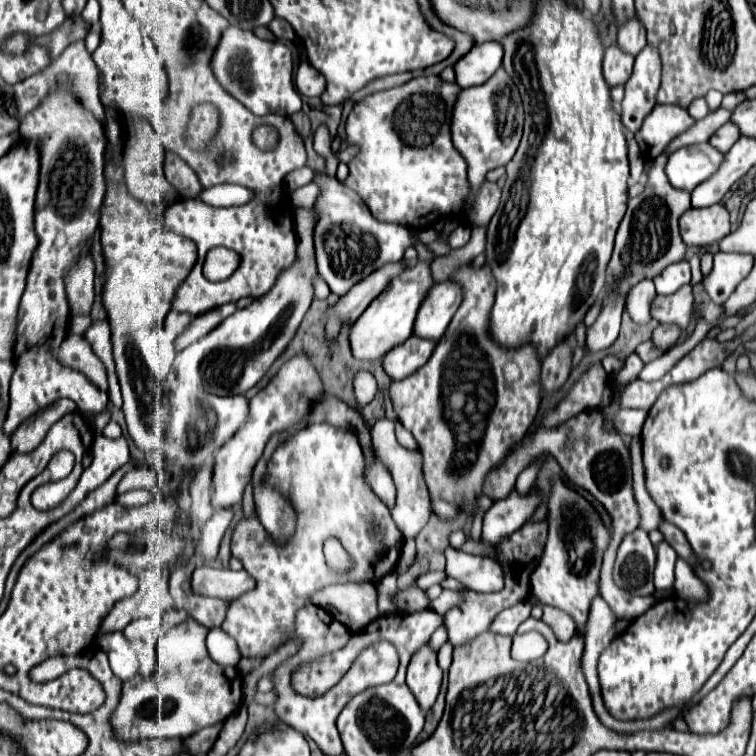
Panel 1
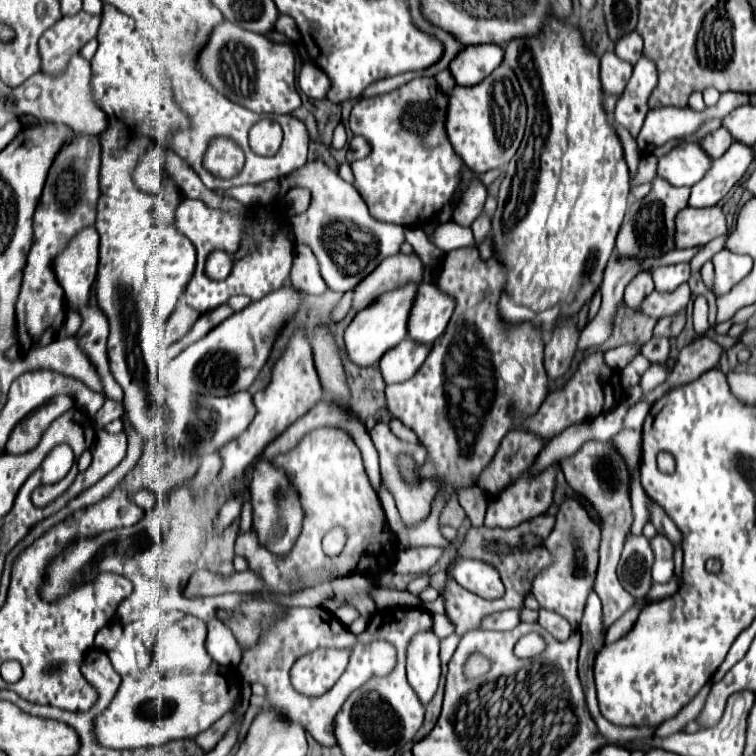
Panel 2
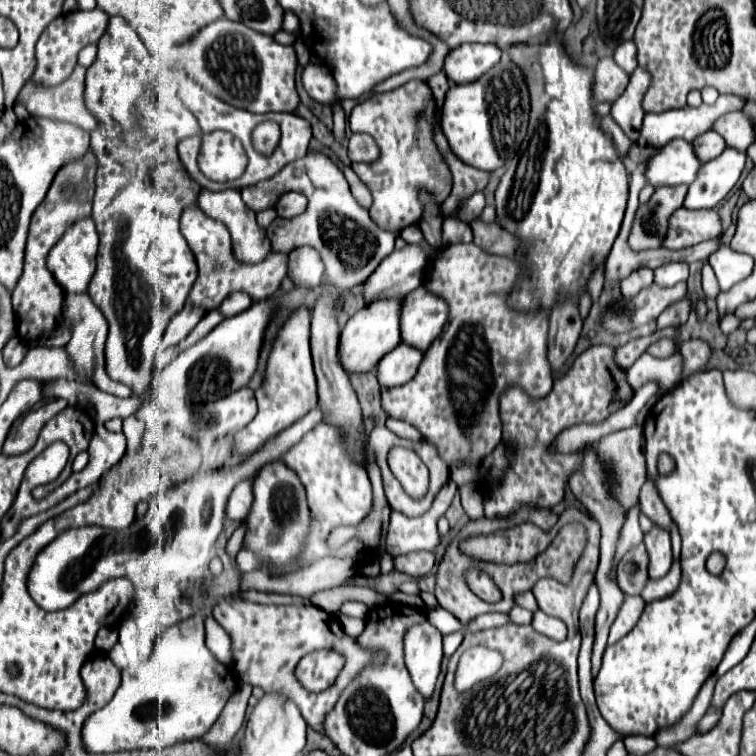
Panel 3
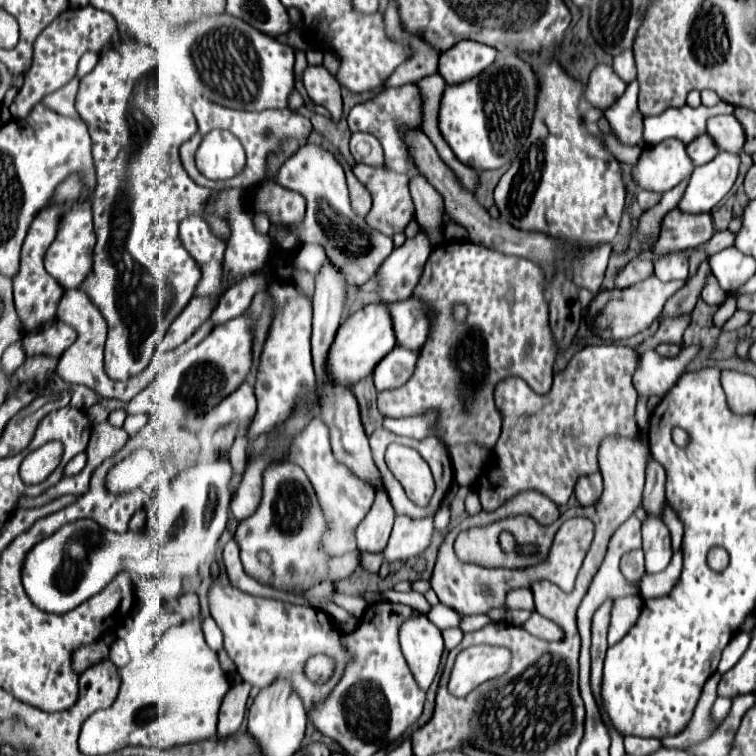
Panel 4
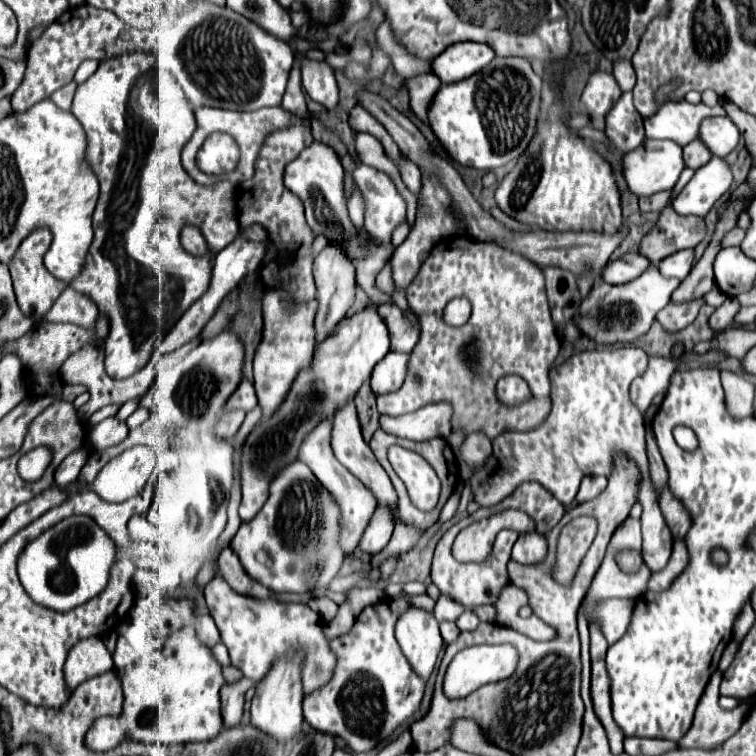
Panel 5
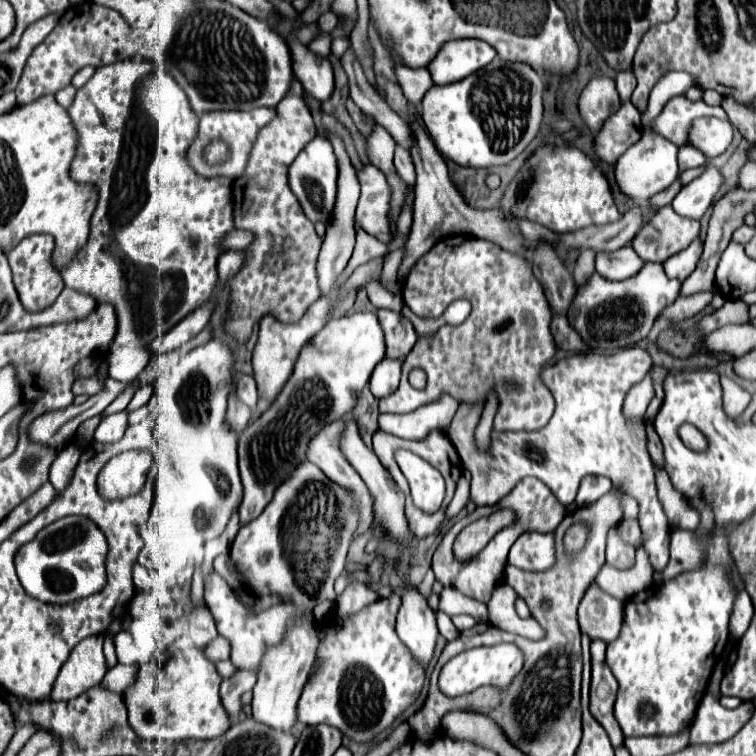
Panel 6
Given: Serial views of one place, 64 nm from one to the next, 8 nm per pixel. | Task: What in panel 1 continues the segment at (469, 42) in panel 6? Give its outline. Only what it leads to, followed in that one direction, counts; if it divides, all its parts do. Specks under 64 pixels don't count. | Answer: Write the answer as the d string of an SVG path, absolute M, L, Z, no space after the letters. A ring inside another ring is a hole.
M484 42L472 48L454 66L460 88L484 84L502 66L502 46L498 42Z

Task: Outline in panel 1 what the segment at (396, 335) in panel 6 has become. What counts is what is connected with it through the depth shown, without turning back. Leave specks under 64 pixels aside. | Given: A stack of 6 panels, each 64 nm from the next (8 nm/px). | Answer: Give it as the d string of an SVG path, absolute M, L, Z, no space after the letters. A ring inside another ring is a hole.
M452 282L434 284L418 308L418 314L414 320L414 336L440 340L454 312L458 310L460 300L462 300L460 286Z

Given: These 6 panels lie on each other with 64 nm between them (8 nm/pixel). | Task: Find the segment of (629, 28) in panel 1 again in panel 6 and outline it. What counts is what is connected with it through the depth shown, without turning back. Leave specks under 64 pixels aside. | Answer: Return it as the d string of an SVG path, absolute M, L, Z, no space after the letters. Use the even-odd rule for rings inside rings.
M628 70L628 72L618 72L616 86L618 86L620 100L622 100L622 102L630 100L630 96L632 96L632 92L634 92L634 88L636 88L636 78L634 78L632 70Z

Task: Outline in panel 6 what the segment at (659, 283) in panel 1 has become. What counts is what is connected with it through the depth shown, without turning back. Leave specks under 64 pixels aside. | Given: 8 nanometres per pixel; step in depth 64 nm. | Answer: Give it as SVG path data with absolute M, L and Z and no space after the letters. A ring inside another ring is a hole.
M696 238L686 250L682 250L676 256L668 258L664 262L664 270L666 270L666 274L670 278L678 278L682 282L682 280L686 280L694 272L700 256L702 256L702 240Z

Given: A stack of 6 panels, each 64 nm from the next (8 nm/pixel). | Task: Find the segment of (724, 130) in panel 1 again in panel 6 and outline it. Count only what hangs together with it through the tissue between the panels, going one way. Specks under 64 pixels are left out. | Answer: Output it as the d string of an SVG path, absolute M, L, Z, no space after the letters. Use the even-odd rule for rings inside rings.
M680 146L680 150L678 150L678 168L680 168L680 172L684 172L688 168L702 166L702 164L706 164L706 158L700 150L696 150L692 146Z

